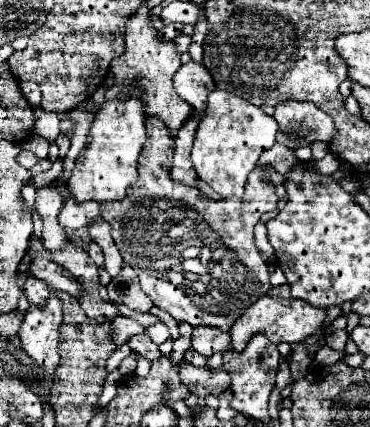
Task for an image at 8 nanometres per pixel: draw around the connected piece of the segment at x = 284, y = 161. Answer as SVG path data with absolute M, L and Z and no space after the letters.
M276 142L269 150L261 155L258 165L271 163L271 166L274 167L278 173L286 175L296 161L297 159L293 150Z

